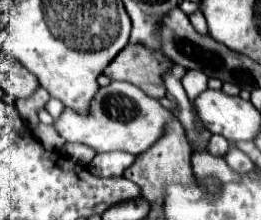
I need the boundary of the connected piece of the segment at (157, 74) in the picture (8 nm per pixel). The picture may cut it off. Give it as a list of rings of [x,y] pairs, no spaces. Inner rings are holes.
[[[127,45],[111,65],[103,71],[111,81],[127,81],[139,87],[153,99],[165,97],[165,87],[161,81],[161,73],[167,67],[167,57],[153,53],[141,45]]]

